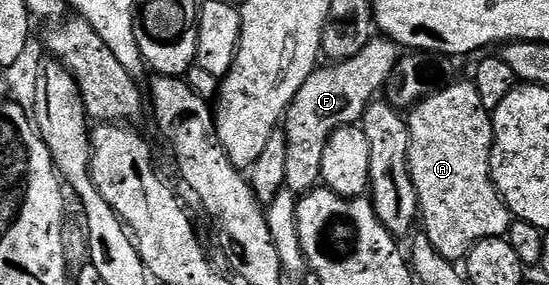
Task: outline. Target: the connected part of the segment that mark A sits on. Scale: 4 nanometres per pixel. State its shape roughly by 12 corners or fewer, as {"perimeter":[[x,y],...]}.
{"perimeter":[[474,82],[410,108],[421,231],[463,261],[513,216]]}

